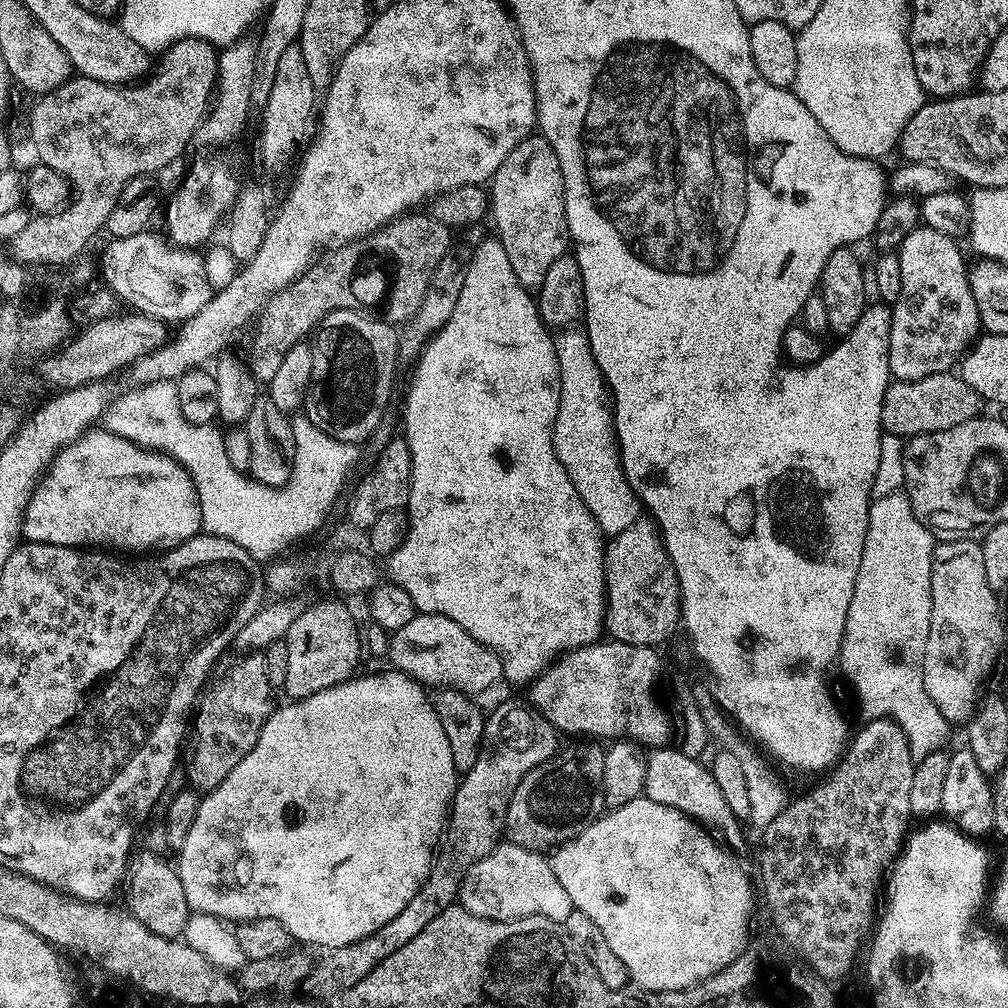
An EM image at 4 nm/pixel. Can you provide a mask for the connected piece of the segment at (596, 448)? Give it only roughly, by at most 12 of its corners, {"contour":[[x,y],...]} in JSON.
{"contour":[[587,335],[555,337],[552,441],[605,537],[641,519]]}

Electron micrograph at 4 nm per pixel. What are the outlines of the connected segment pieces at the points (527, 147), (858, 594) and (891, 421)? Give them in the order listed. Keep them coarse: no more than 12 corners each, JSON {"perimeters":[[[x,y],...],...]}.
{"perimeters":[[[527,136],[490,181],[490,220],[522,287],[569,251],[564,179]],[[907,495],[868,507],[839,663],[912,759],[950,721],[926,692],[934,536]],[[958,374],[893,379],[881,429],[911,438],[981,415]]]}

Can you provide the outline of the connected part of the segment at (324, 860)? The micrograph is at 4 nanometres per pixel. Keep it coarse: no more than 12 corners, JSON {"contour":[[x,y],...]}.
{"contour":[[425,685],[277,707],[189,909],[323,950],[402,914],[458,783]]}

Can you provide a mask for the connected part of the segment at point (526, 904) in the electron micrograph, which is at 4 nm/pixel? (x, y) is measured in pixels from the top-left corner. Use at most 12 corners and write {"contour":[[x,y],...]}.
{"contour":[[497,844],[460,884],[486,920],[574,911],[549,857]]}

